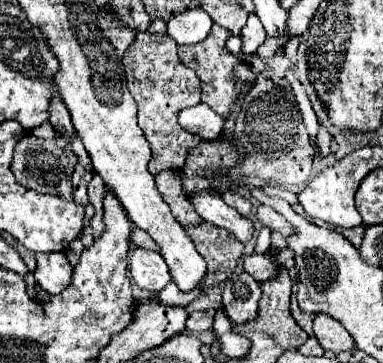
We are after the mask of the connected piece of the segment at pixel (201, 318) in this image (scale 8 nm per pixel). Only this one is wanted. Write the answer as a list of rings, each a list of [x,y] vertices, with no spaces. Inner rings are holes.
[[[204,310],[204,312],[192,312],[186,320],[186,330],[188,332],[202,332],[212,328],[212,314],[216,314],[216,310]]]

